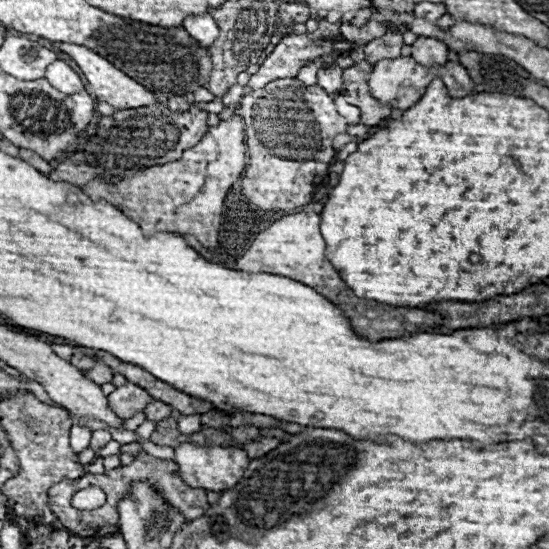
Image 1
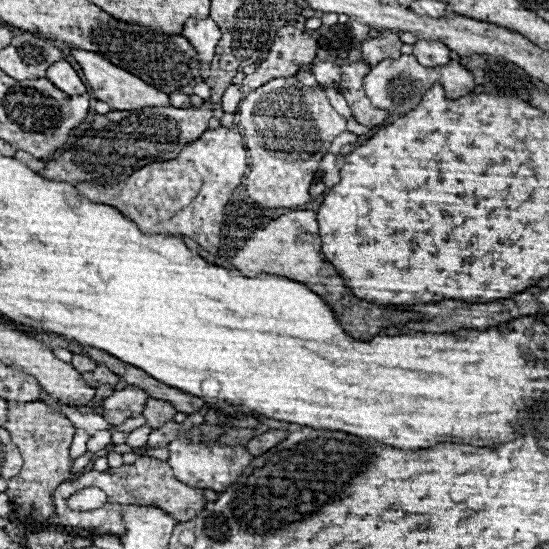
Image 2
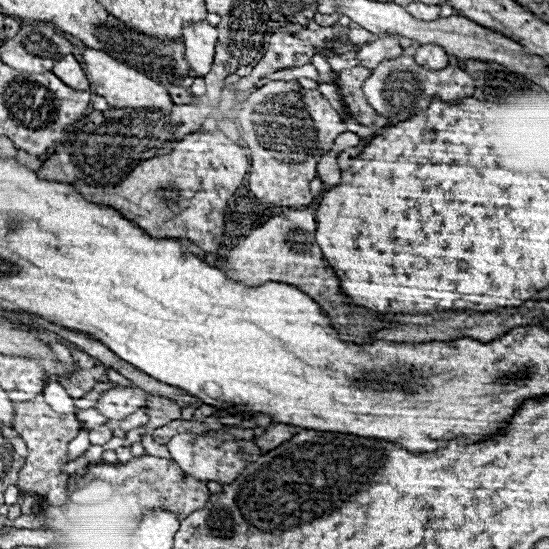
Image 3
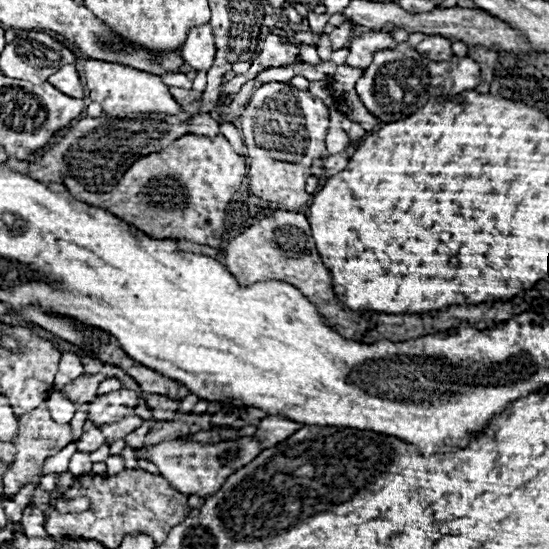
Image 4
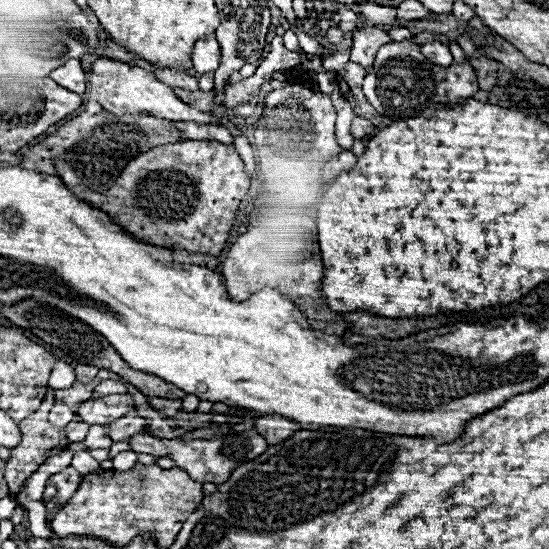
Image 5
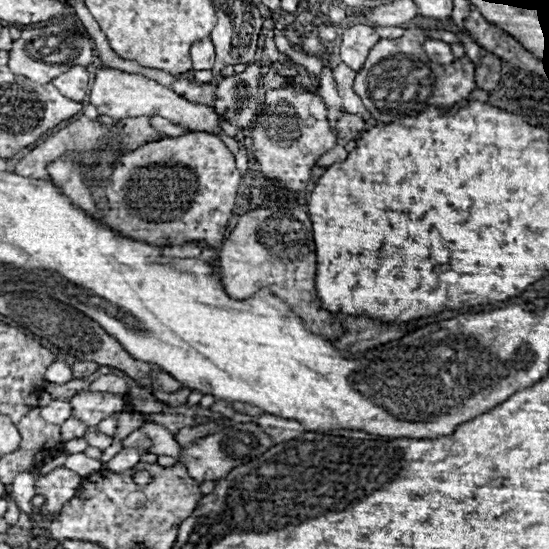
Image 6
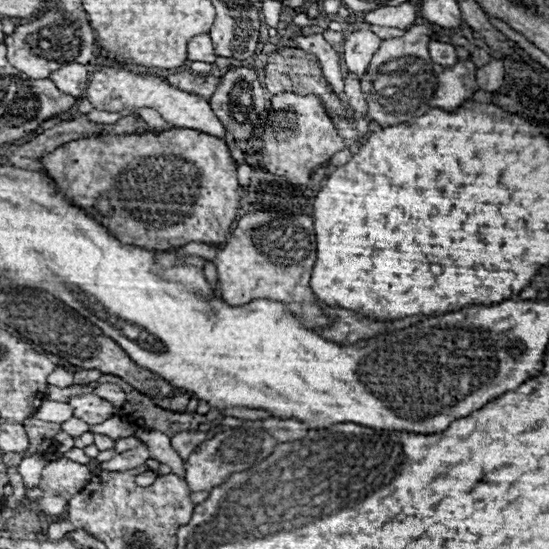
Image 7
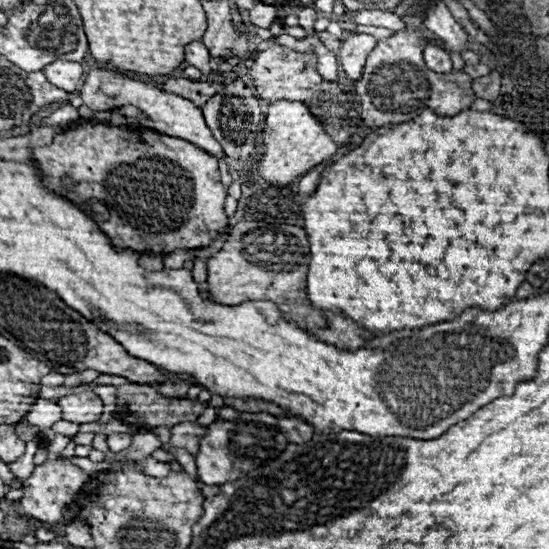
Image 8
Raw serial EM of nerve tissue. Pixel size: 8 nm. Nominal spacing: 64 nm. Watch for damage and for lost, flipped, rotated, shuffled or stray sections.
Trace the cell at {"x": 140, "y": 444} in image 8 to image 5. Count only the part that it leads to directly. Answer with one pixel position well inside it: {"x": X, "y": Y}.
{"x": 125, "y": 462}

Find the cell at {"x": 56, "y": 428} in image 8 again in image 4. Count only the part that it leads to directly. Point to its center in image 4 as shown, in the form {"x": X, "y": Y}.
{"x": 80, "y": 417}

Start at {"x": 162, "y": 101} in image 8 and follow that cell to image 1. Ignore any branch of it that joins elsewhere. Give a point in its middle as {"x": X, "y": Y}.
{"x": 109, "y": 85}

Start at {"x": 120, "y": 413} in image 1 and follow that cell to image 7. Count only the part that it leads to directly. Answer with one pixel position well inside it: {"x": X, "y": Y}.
{"x": 93, "y": 410}

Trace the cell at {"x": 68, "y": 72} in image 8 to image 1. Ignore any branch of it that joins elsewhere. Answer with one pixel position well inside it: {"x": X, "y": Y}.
{"x": 60, "y": 75}

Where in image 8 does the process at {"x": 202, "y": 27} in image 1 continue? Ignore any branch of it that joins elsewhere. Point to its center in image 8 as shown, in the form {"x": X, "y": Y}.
{"x": 197, "y": 54}

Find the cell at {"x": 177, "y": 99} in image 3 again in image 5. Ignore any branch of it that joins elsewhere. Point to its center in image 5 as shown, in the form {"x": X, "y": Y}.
{"x": 201, "y": 100}

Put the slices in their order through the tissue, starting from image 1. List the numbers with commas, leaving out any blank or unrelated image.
1, 2, 3, 4, 5, 6, 7, 8

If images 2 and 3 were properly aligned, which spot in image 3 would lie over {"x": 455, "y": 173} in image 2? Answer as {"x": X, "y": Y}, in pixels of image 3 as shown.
{"x": 455, "y": 174}

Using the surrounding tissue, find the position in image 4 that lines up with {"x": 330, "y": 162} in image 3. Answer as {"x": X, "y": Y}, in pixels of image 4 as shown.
{"x": 322, "y": 164}

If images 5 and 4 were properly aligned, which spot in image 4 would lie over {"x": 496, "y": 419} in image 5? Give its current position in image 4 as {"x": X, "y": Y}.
{"x": 490, "y": 425}

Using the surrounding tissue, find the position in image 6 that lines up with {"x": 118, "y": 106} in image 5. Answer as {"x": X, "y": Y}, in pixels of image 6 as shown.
{"x": 117, "y": 110}

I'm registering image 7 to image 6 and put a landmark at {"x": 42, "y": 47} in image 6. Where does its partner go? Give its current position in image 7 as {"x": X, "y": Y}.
{"x": 37, "y": 43}

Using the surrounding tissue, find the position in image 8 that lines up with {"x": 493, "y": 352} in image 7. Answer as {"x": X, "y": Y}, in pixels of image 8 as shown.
{"x": 486, "y": 360}

